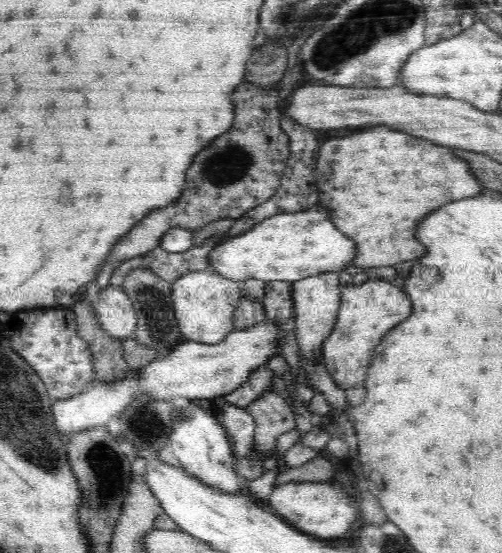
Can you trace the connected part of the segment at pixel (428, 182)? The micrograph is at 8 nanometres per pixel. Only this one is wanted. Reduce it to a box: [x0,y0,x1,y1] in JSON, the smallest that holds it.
[314,127,484,270]

